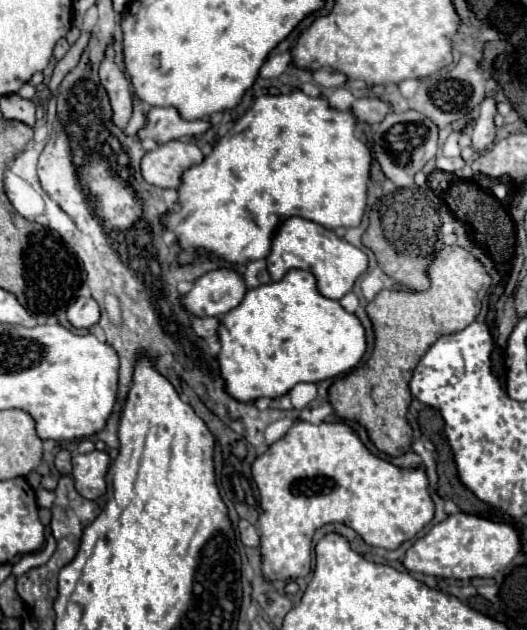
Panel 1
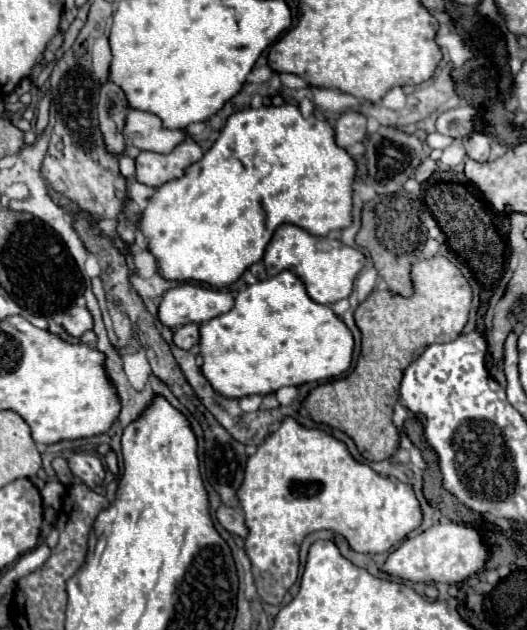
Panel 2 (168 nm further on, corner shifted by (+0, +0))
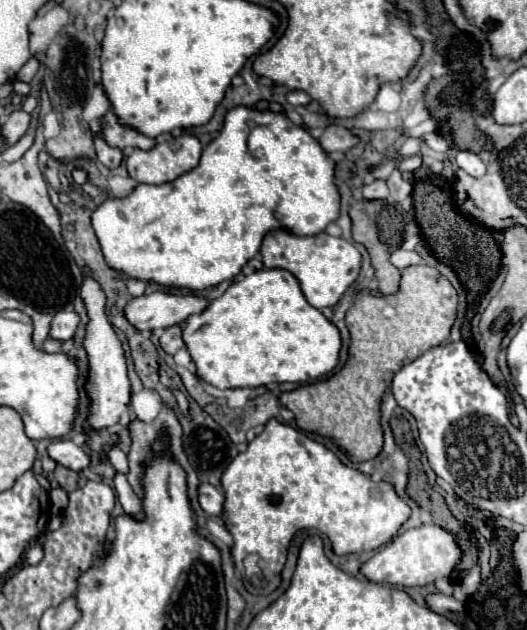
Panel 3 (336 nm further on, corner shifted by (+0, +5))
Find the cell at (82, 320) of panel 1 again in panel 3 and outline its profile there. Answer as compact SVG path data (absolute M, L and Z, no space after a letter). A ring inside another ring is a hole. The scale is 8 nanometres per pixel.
M62 309L54 315L52 319L52 329L50 329L50 337L60 339L60 341L68 341L70 337L74 337L76 329L80 323L80 315L74 309Z

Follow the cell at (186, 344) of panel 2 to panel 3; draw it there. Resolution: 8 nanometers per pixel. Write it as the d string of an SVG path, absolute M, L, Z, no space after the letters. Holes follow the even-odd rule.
M174 325L174 327L168 327L162 335L160 335L160 345L166 353L174 355L178 349L184 347L184 341L182 341L182 327L180 325Z

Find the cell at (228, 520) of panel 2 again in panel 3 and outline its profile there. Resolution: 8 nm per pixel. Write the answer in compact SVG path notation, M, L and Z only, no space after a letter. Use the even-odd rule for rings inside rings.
M202 483L198 493L200 493L198 495L200 505L208 515L222 515L222 509L224 509L224 493L222 491L214 489L210 483Z

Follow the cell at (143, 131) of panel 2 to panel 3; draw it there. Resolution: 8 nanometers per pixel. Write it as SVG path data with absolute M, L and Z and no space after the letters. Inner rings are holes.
M110 109L106 115L104 115L104 127L102 127L102 137L106 139L108 145L112 147L138 147L138 149L154 149L156 145L156 139L152 137L146 137L144 133L136 131L134 127L128 127L128 125L122 125L118 115Z

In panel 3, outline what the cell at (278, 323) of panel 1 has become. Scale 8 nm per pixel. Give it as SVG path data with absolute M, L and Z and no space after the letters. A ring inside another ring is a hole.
M286 269L254 271L242 281L232 283L222 297L210 301L204 313L188 317L182 337L196 363L196 375L218 389L260 387L284 381L306 383L318 379L338 365L342 347L338 327L306 301L298 279Z

